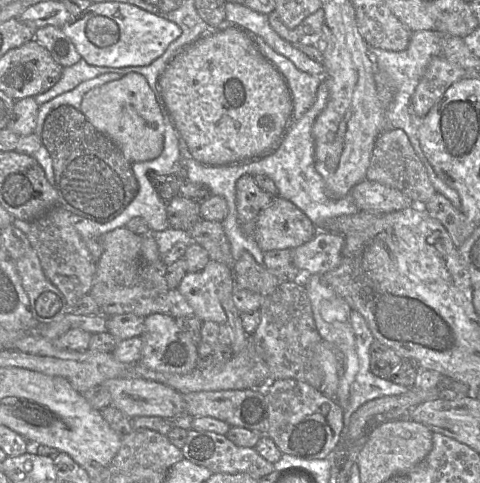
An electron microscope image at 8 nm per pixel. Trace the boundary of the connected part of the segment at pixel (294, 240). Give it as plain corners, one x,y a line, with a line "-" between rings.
274,196
257,220
255,241
263,253
295,249
311,241
318,228
292,202

